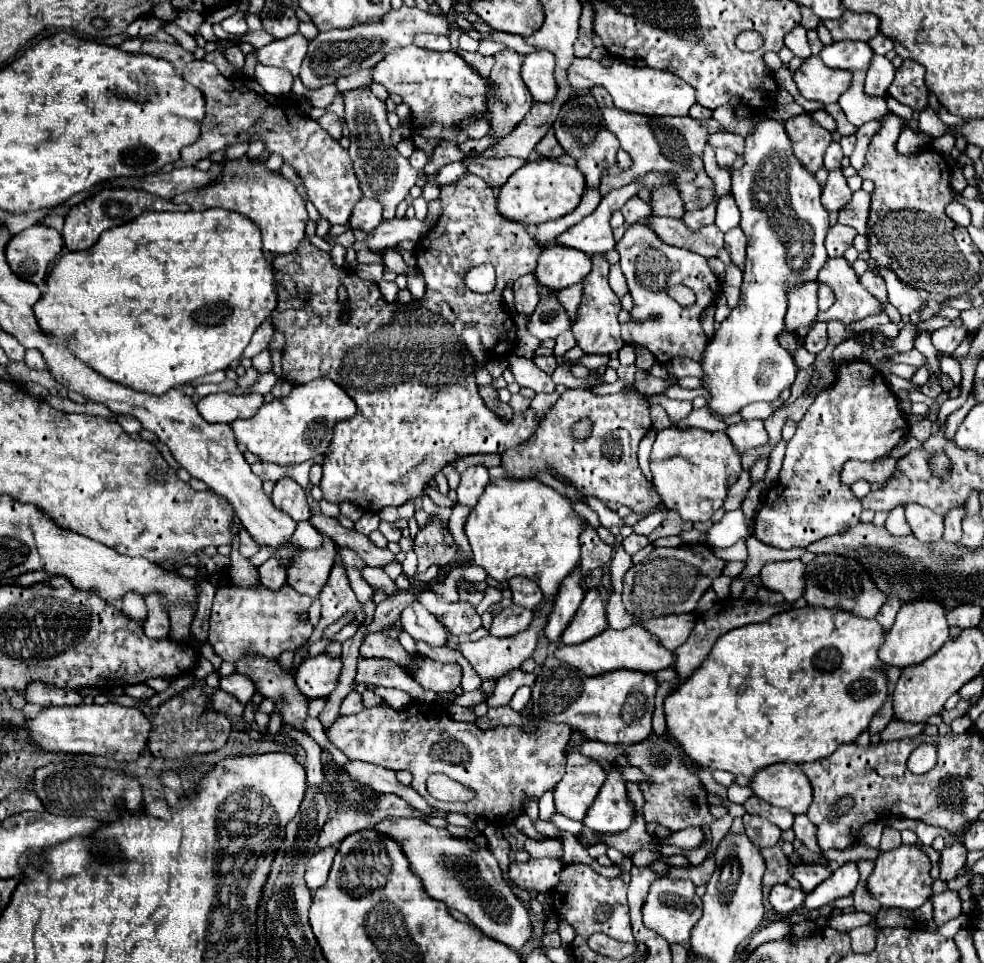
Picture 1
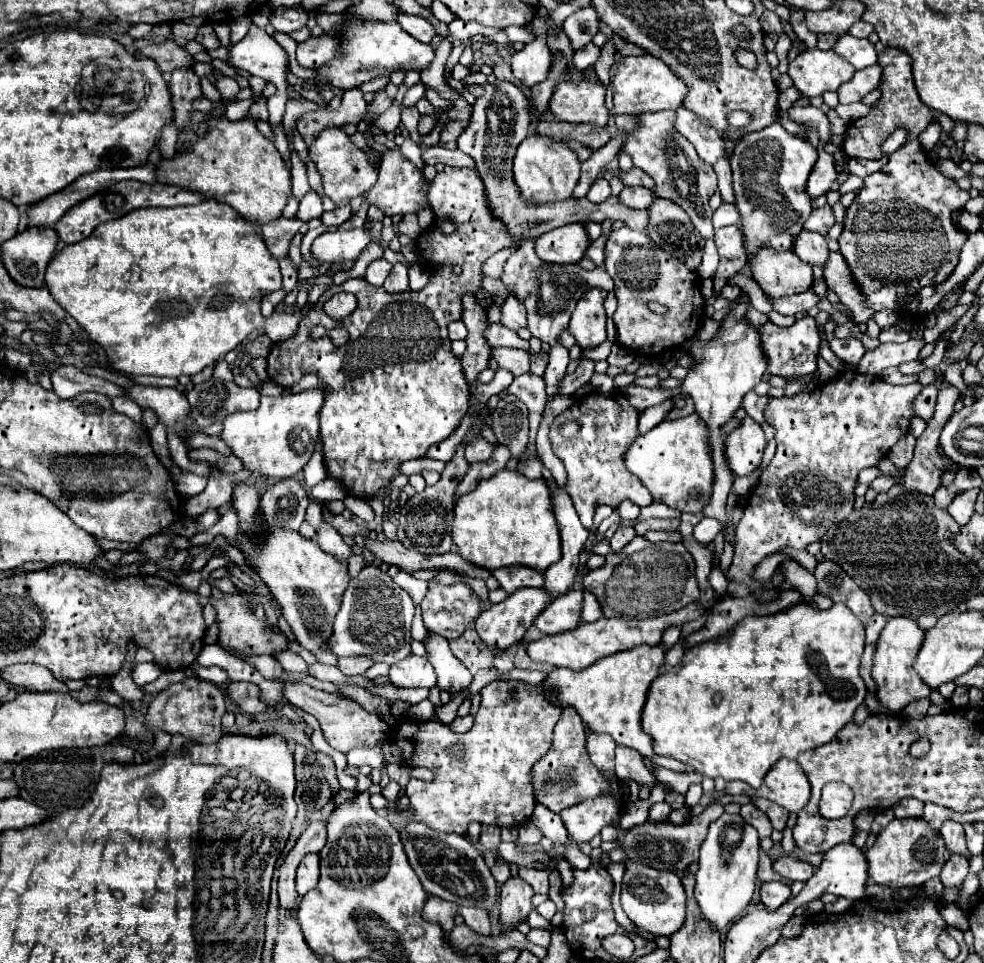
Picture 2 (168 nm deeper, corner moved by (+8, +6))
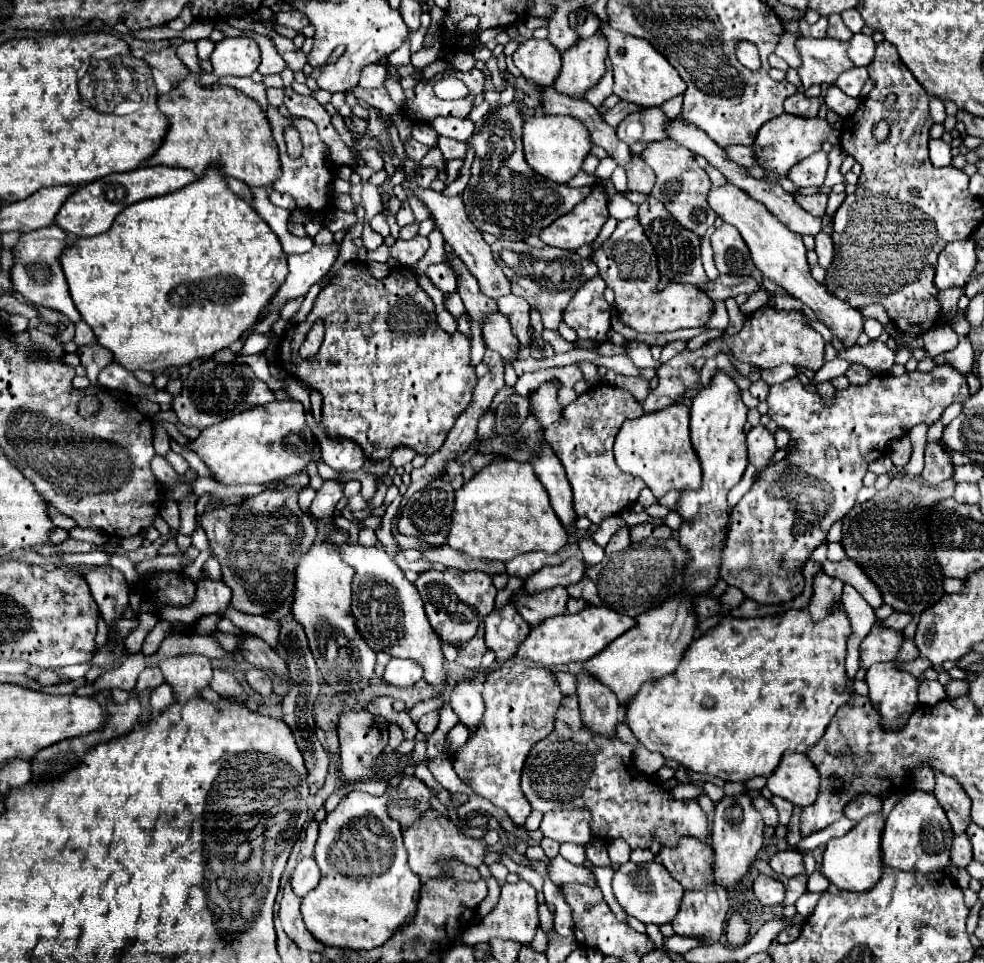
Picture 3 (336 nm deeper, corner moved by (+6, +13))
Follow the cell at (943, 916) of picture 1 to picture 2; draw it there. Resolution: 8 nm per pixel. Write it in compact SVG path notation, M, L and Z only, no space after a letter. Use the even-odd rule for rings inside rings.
M950 854L942 868L940 880L942 880L944 888L960 886L964 882L966 874L968 874L968 858L964 854Z

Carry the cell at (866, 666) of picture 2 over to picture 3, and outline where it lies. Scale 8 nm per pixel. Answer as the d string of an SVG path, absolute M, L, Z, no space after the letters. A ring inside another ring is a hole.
M894 611L888 619L884 619L884 621L882 621L882 625L884 625L884 627L890 627L890 629L898 629L898 631L902 631L902 629L910 623L910 619L912 619L912 615Z

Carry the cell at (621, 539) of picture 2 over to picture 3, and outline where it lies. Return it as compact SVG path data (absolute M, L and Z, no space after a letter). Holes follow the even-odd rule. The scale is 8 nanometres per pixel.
M624 525L624 527L620 527L620 529L612 535L610 543L606 545L606 555L612 555L612 553L616 553L616 551L626 549L628 543L630 543L630 529Z

